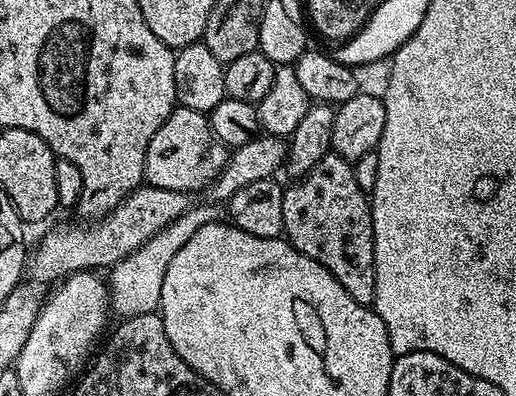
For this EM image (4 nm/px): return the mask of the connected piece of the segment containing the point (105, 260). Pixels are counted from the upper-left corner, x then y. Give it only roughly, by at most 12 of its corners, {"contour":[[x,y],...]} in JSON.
{"contour":[[144,184],[98,221],[60,222],[27,277],[46,286],[111,268],[187,212]]}

